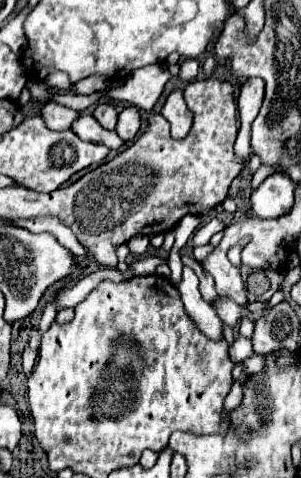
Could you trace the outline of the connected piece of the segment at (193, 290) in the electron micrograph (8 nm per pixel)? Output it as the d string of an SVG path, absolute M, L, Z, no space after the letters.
M183 266L183 280L177 284L177 290L181 292L181 300L185 302L185 310L191 320L195 320L197 328L209 336L211 340L223 340L223 322L217 316L215 308L209 306L201 292L199 292L199 278L189 266Z

